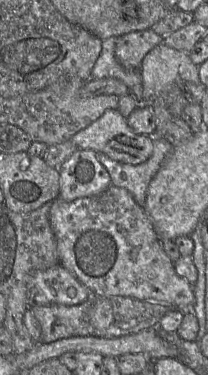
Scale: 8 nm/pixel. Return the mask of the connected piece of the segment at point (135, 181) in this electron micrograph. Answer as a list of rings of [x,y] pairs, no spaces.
[[[163,137],[153,138],[152,154],[139,164],[118,162],[104,153],[97,152],[98,160],[110,174],[112,185],[127,189],[136,203],[142,207],[150,181],[173,150],[173,146]]]

